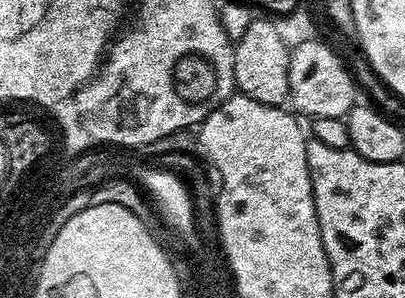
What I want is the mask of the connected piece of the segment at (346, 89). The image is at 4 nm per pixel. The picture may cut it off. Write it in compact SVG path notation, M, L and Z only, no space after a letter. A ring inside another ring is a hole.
M322 40L300 44L288 56L288 92L291 105L296 105L309 119L318 116L344 118L357 105L356 86L344 62Z

